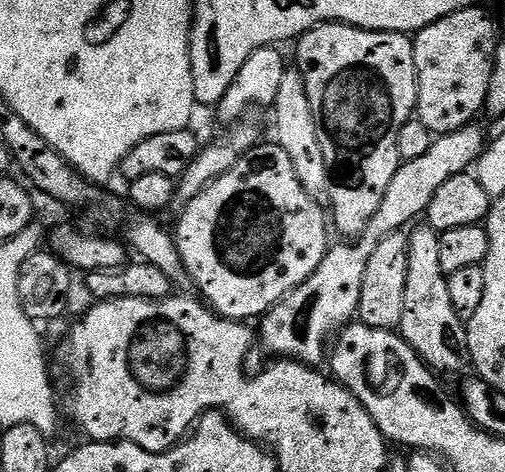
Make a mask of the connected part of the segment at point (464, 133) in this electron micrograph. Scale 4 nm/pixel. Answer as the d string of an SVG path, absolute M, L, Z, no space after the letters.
M466 124L460 130L439 135L422 157L399 163L396 178L392 178L388 194L384 194L384 202L380 202L376 214L372 214L372 222L368 222L362 235L353 242L338 242L342 244L335 248L333 245L312 275L261 317L260 344L262 340L271 357L289 358L307 366L318 366L321 360L323 363L327 359L328 342L357 317L362 275L368 258L372 258L376 246L384 242L388 234L403 231L407 227L405 224L413 225L413 220L425 213L432 198L436 198L436 190L440 190L448 178L470 172L477 165L488 143L488 135L480 124Z

